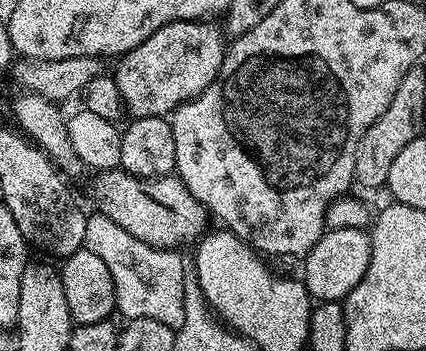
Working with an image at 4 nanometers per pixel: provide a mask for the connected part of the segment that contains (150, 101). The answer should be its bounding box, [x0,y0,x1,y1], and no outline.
[115,21,227,119]

